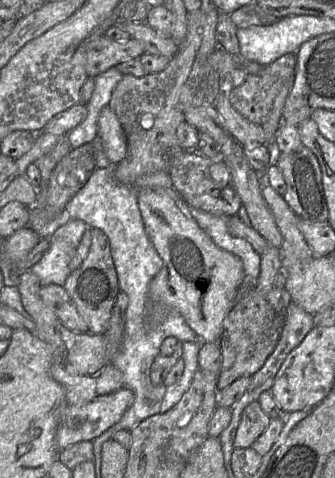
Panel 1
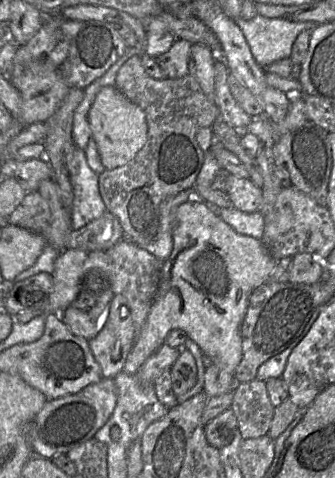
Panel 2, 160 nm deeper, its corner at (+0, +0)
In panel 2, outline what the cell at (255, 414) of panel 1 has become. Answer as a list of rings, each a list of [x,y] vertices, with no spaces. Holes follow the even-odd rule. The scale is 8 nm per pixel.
[[[265,381],[236,383],[231,405],[244,440],[267,435],[274,415]]]

